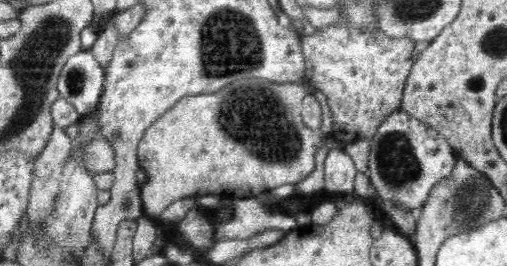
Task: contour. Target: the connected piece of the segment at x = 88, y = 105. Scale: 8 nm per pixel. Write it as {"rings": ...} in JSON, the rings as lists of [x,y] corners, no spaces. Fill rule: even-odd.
{"rings":[[[82,50],[67,58],[57,80],[57,89],[84,118],[96,112],[104,83],[105,70],[89,50]]]}

